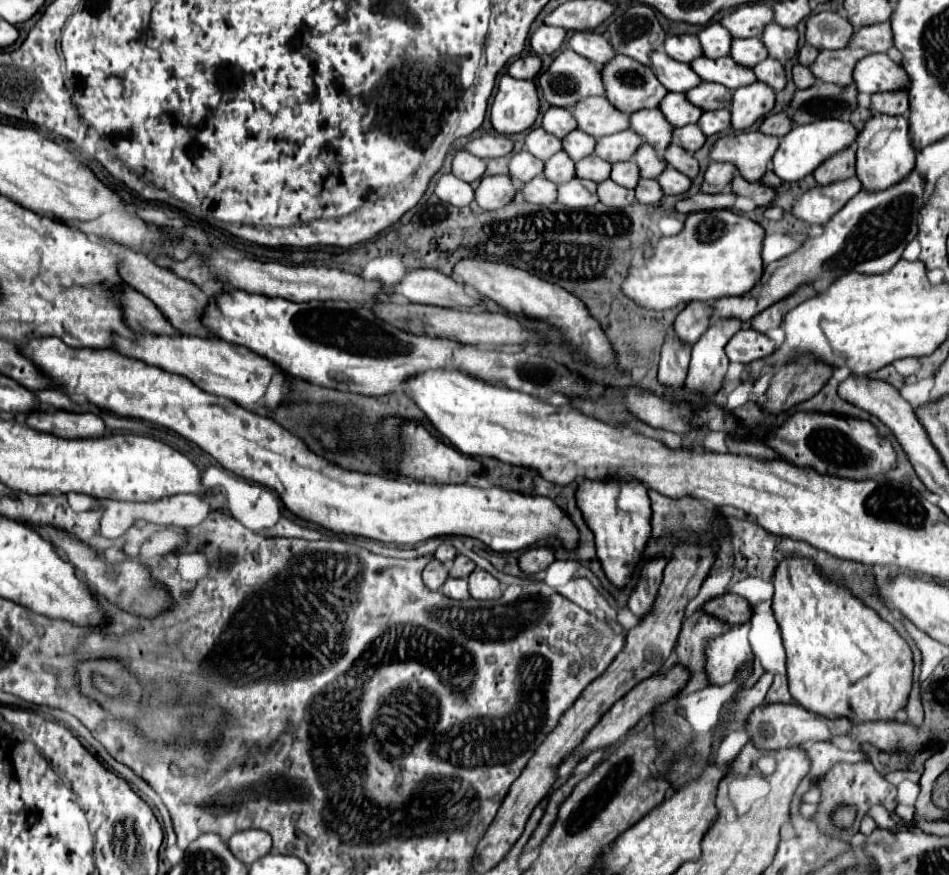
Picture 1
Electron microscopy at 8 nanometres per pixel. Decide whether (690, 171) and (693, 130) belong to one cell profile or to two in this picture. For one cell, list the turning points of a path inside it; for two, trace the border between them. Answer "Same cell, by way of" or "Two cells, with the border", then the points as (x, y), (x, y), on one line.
Two cells, with the border (672, 142), (676, 143), (677, 145), (680, 145), (683, 149), (685, 149), (685, 151), (687, 151), (687, 153), (694, 154)

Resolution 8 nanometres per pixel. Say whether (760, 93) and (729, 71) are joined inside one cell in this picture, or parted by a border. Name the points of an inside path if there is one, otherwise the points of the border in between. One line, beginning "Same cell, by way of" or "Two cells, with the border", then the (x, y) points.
Two cells, with the border (732, 92), (735, 89), (738, 89), (739, 87), (751, 85), (751, 83), (754, 83), (758, 80)

